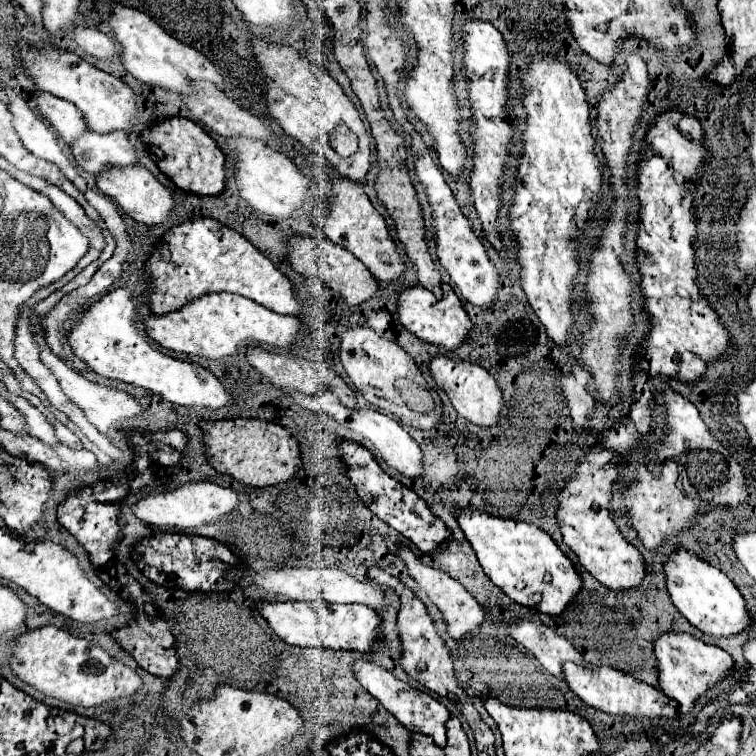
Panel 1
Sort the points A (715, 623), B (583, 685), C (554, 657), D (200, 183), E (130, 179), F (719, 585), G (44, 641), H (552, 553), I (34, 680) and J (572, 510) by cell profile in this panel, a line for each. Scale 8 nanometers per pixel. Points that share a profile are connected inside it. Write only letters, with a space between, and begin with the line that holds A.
A F
B
C
D
E
G I
H
J

